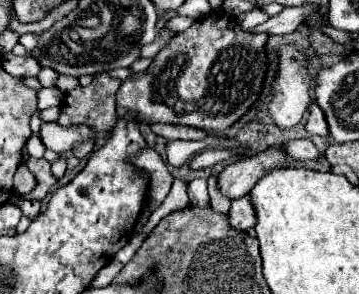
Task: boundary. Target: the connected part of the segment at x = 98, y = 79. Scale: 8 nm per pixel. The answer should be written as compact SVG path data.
M107 73L93 75L89 87L77 87L65 95L57 123L89 125L95 131L109 133L117 121L115 93L119 87L121 81Z

